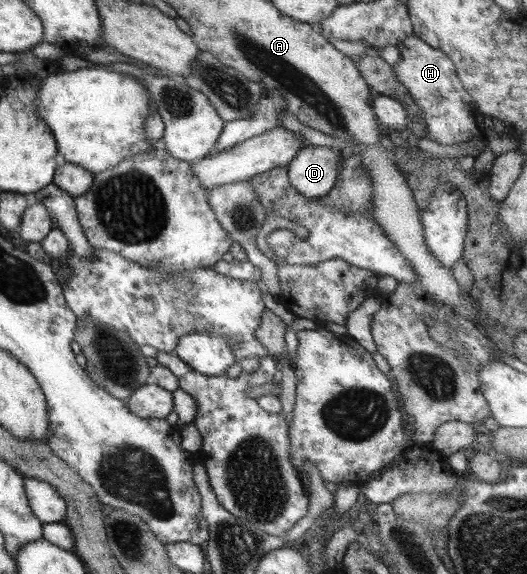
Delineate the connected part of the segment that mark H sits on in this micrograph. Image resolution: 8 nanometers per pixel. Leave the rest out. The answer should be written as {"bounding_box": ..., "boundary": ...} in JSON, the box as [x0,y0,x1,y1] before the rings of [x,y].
{"bounding_box":[392,34,486,145],"boundary":[[[414,34],[407,36],[401,40],[397,45],[400,51],[400,60],[396,64],[392,64],[392,71],[396,75],[396,79],[400,79],[400,83],[404,84],[405,90],[408,90],[412,95],[412,99],[416,101],[416,106],[424,112],[424,121],[426,121],[427,132],[429,134],[425,137],[439,145],[453,145],[472,141],[474,139],[484,139],[486,116],[478,110],[475,100],[466,92],[459,76],[456,76],[454,63],[444,52],[432,48],[426,44],[419,36]]]}

